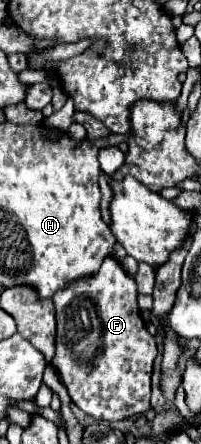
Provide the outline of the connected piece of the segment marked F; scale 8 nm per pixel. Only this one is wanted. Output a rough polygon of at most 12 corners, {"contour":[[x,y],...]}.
{"contour":[[107,257],[53,295],[53,367],[113,423],[149,409],[157,345]]}

